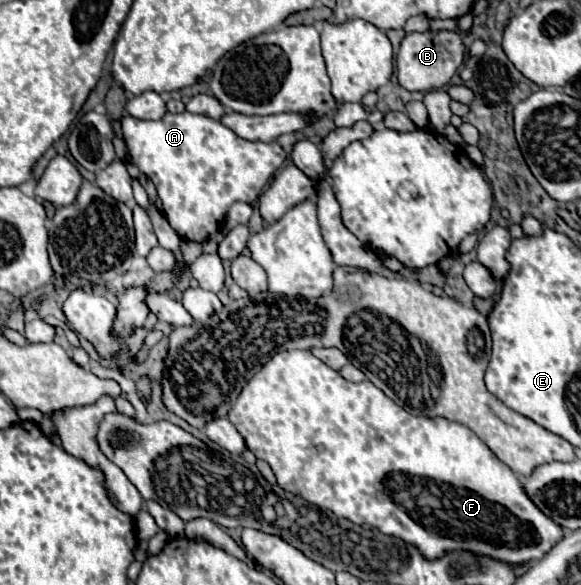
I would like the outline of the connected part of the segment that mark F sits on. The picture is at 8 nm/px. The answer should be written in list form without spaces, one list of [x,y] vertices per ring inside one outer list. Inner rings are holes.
[[[283,351],[283,353],[277,353],[273,359],[269,359],[263,365],[263,369],[259,369],[249,379],[249,383],[243,387],[243,391],[239,393],[239,397],[237,397],[237,401],[231,407],[227,417],[235,425],[235,429],[241,433],[241,437],[245,439],[247,449],[257,459],[263,459],[271,465],[275,477],[277,477],[277,485],[281,489],[285,489],[289,493],[297,493],[317,507],[331,509],[337,517],[345,517],[357,525],[369,523],[373,527],[379,527],[381,533],[399,537],[399,539],[415,545],[427,559],[441,557],[443,553],[447,553],[451,549],[467,549],[467,551],[473,551],[477,555],[489,555],[489,557],[505,561],[505,563],[521,565],[521,563],[539,561],[565,535],[565,531],[559,525],[555,525],[547,515],[543,515],[531,503],[531,499],[525,495],[515,473],[503,461],[499,461],[497,455],[469,427],[455,423],[455,421],[449,421],[445,417],[433,417],[433,419],[431,417],[415,417],[415,415],[407,413],[403,407],[399,407],[395,401],[391,401],[371,381],[351,383],[351,381],[343,379],[335,369],[327,367],[321,359],[313,357],[311,351]]]

